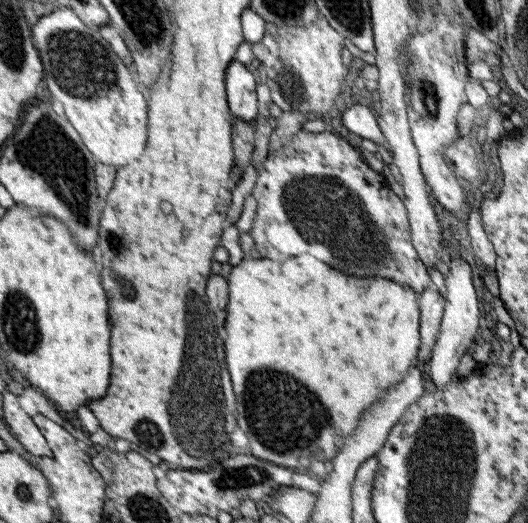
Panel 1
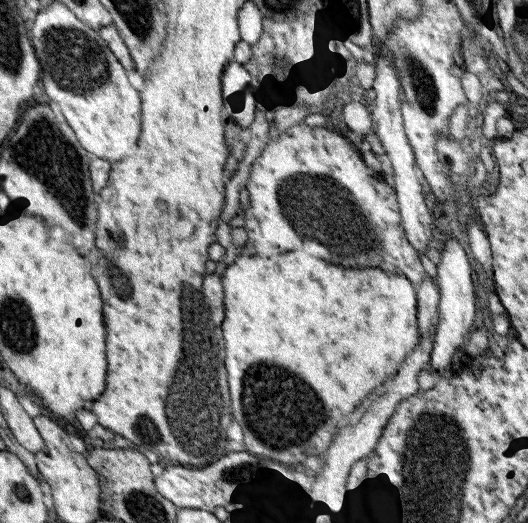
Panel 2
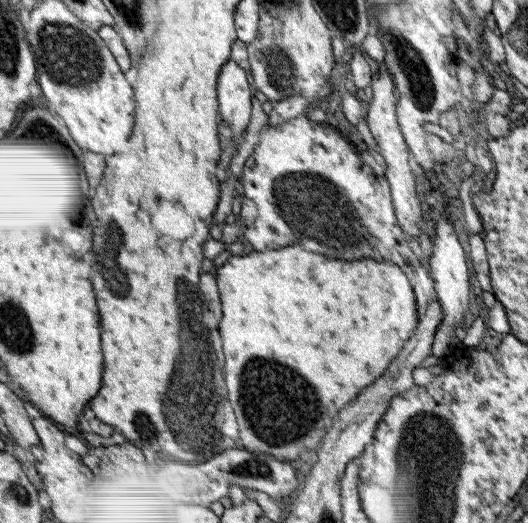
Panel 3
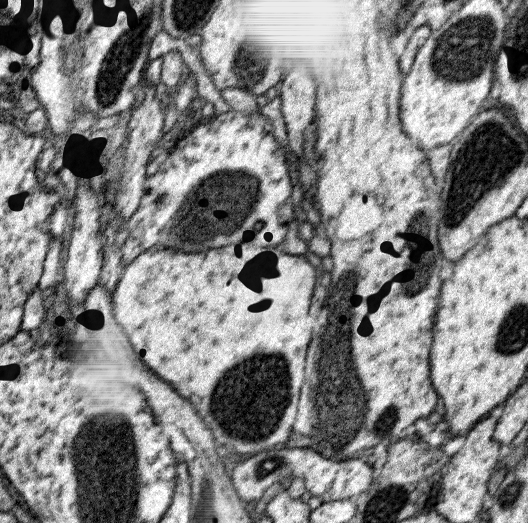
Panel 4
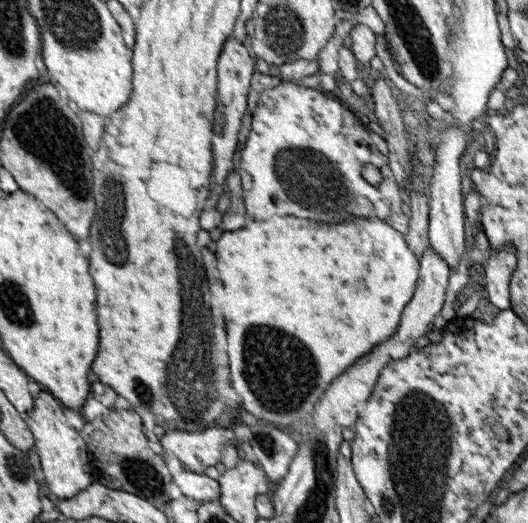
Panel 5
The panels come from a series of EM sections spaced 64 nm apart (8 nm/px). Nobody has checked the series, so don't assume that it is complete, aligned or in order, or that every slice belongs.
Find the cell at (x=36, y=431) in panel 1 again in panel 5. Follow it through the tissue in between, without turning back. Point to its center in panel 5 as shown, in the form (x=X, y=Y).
(x=11, y=379)

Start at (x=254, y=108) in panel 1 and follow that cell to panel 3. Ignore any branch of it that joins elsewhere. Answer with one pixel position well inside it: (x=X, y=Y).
(x=235, y=92)

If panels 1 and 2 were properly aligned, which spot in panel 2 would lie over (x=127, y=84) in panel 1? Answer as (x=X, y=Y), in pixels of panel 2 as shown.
(x=127, y=84)

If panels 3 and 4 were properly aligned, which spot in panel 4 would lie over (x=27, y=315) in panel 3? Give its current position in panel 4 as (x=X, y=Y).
(x=500, y=315)

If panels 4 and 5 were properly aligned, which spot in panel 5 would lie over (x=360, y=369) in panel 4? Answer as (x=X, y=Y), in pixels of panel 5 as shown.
(x=173, y=344)

